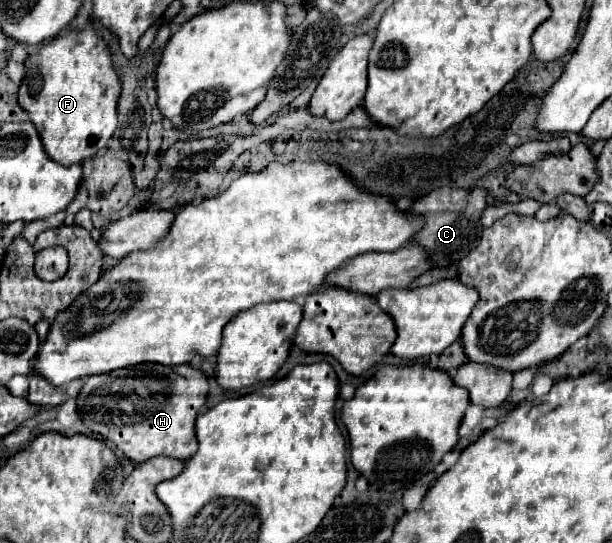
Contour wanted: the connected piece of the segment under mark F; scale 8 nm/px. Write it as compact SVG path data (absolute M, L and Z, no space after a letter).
M88 24L82 32L76 34L62 30L60 36L40 46L40 52L30 56L24 64L26 76L20 84L18 104L30 114L30 120L40 134L46 154L54 162L64 166L72 166L74 162L92 158L100 148L106 146L116 130L116 104L120 96L120 78L112 66L112 56L106 50L106 44L96 34L94 26Z

